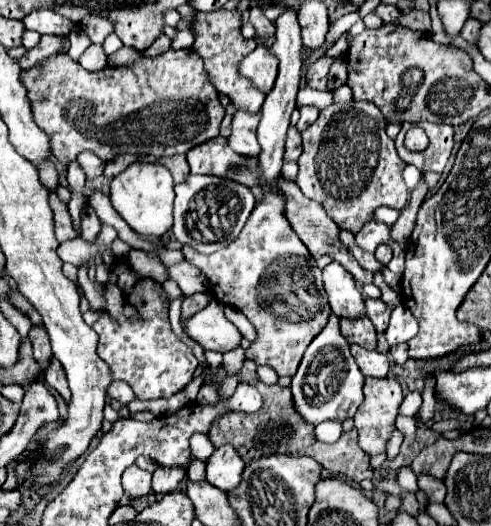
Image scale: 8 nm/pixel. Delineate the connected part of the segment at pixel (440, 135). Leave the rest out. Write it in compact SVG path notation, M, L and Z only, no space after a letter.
M403 122L401 132L395 138L395 146L397 146L397 154L407 162L417 166L421 172L443 172L447 158L451 154L453 148L453 126L447 124L431 124L431 122L419 122L419 126L427 132L429 136L429 146L421 152L411 152L405 148L403 138L407 134L407 130L411 128L409 122Z

